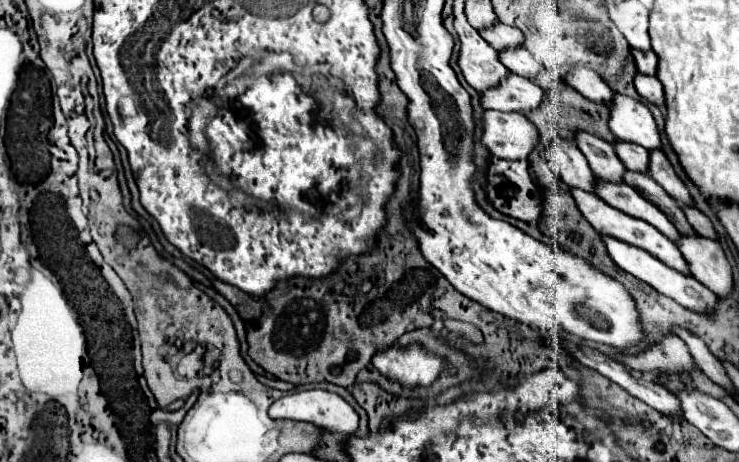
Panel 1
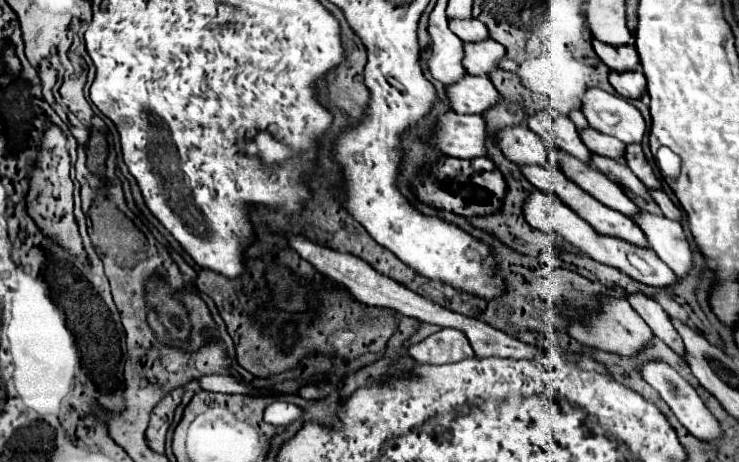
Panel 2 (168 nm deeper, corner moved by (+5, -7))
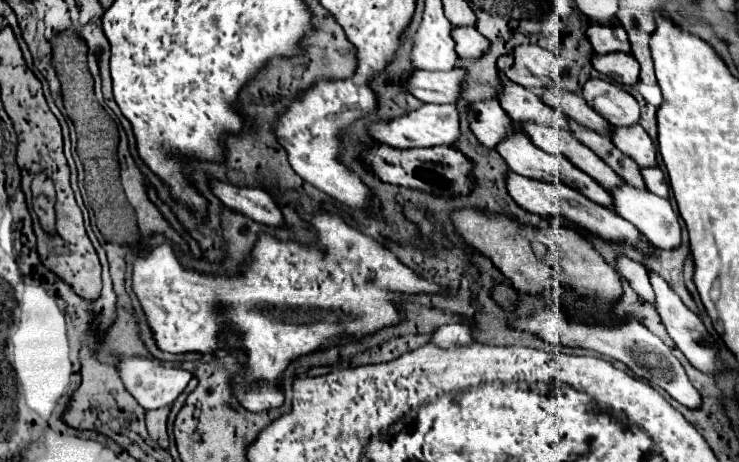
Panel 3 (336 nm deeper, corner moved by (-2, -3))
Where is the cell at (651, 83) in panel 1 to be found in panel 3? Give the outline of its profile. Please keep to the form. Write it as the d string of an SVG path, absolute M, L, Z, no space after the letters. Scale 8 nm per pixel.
M610 52L610 54L592 54L592 66L620 84L636 84L640 74L640 64L632 54Z

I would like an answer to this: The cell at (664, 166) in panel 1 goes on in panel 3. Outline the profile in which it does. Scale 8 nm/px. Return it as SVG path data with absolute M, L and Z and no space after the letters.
M640 124L612 126L612 130L616 130L616 134L612 134L610 138L614 146L620 148L624 154L628 154L640 168L656 166L656 146Z

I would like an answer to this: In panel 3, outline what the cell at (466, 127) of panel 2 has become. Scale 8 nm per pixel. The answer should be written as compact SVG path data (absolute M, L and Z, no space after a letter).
M422 104L418 110L412 110L404 116L392 120L378 120L368 124L368 134L392 148L428 148L428 146L452 146L458 136L458 110L454 104Z

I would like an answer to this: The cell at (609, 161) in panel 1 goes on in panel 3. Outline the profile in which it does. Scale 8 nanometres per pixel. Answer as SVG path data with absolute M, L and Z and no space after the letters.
M512 80L500 82L500 106L508 110L510 118L516 118L516 122L538 122L548 124L556 128L568 128L568 122L562 118L562 114L548 104L544 104L534 90L524 88Z

